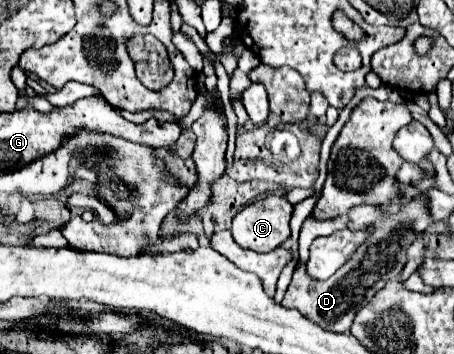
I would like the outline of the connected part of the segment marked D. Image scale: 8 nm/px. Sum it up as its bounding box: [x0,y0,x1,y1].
[282,190,432,332]

